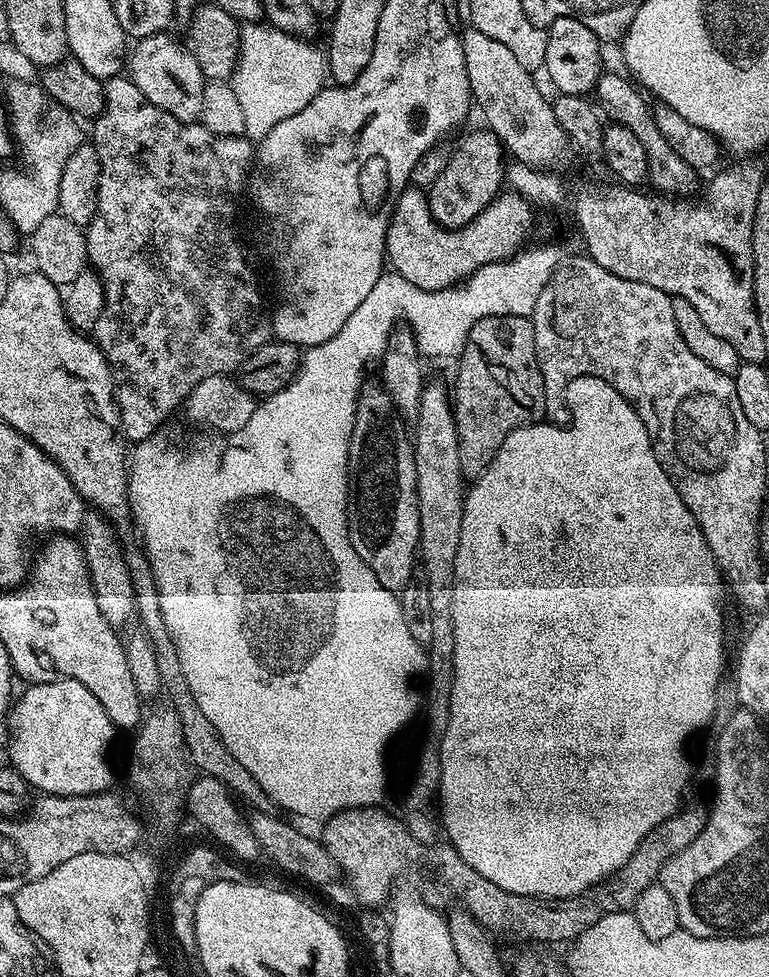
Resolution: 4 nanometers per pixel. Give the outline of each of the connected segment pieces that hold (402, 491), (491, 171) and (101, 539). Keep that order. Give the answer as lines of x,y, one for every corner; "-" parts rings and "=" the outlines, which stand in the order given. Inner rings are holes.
388,395
380,396
380,404
361,399
356,407
356,421
352,423
352,437
348,443
348,537
362,562
374,570
374,578
386,590
400,594
414,579
412,566
418,562
420,546
420,515
416,493
416,450
413,437
404,427
395,405
=
490,130
484,132
472,132
460,140
456,149
451,149
447,157
446,168
442,170
441,176
433,182
432,187
427,189
428,209
432,211
433,218
444,228
465,228
487,204
501,195
502,187
506,180
506,149
503,144
=
92,510
85,515
82,525
82,547
84,561
88,563
88,577
98,602
98,610
102,610
102,618
114,629
123,629
123,624
133,623
136,610
136,595
130,582
130,570
124,561
122,540
116,537
117,529
111,520
101,513

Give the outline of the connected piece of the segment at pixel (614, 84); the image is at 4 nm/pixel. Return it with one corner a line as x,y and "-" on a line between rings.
605,71
594,89
595,99
601,105
604,103
608,107
608,112
612,115
613,121
634,130
638,142
642,142
648,159
648,180
657,188
653,189
657,193
667,194
672,198
691,197
693,195
691,192
696,188
697,169
691,168
689,164
682,162
682,158
678,158
678,154
674,154
670,142
666,142
666,138
662,138
662,130
658,130
658,126
654,122
650,104
644,101
645,93
627,75
624,76
619,76
616,72

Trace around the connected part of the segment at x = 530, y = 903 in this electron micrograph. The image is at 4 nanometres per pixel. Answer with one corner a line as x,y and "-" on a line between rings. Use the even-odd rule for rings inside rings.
681,807
670,818
666,818
666,822
654,826
646,838
642,838
632,857
620,869
573,896
523,896
502,890
502,886
494,886
490,878
482,878
482,874
475,872
451,846
439,849
442,864
446,866
444,882
456,884
456,890
466,898
463,907
493,937
505,936
508,940
541,940
544,944
567,945
590,930
590,926
594,926
594,922
606,914
635,909
638,898
642,898
642,890
659,881
662,866
666,866
674,854
682,854
682,850
686,850
686,846
690,846
690,842
702,834
708,814
707,807

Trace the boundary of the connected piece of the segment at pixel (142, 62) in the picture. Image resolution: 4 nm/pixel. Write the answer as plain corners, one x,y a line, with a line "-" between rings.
159,32
144,40
136,40
134,46
136,49
133,52
131,49
126,68
138,90
142,90
142,94
146,94
146,98
154,102
158,110
170,114
183,124
199,121
206,81
198,62
194,62
187,47
181,41
179,44
168,32

